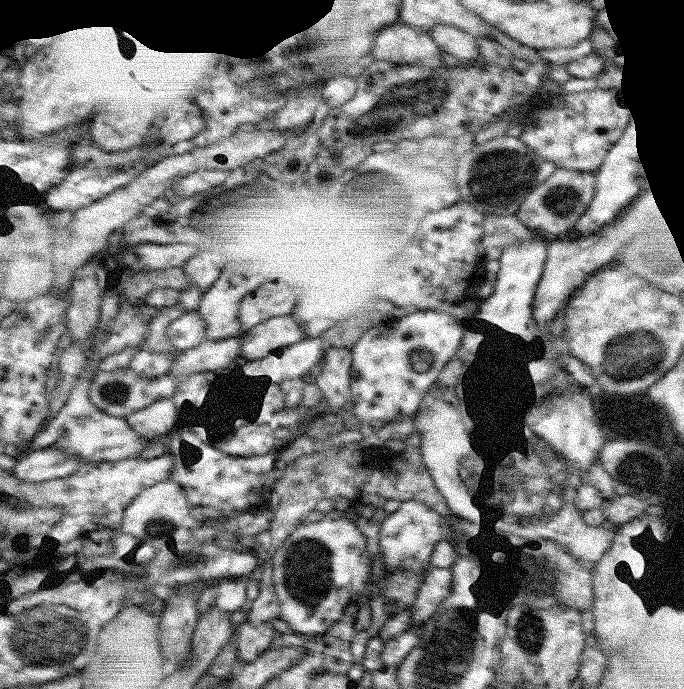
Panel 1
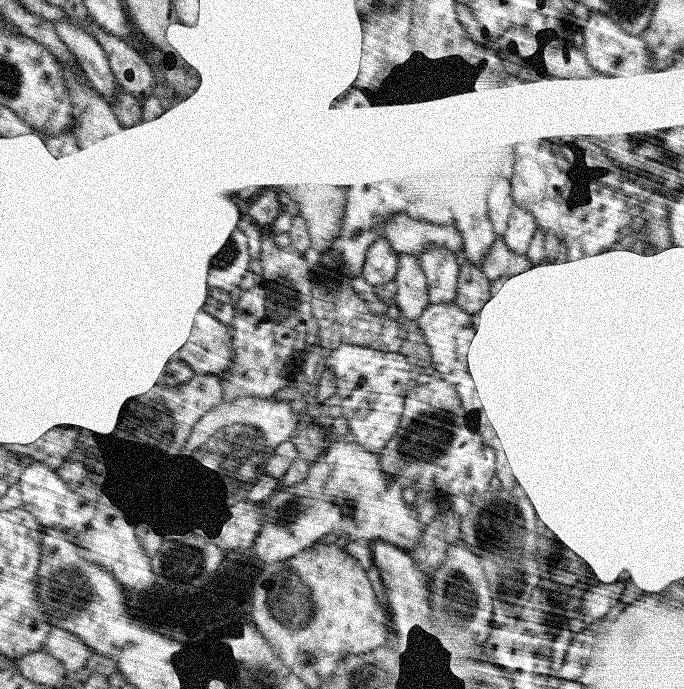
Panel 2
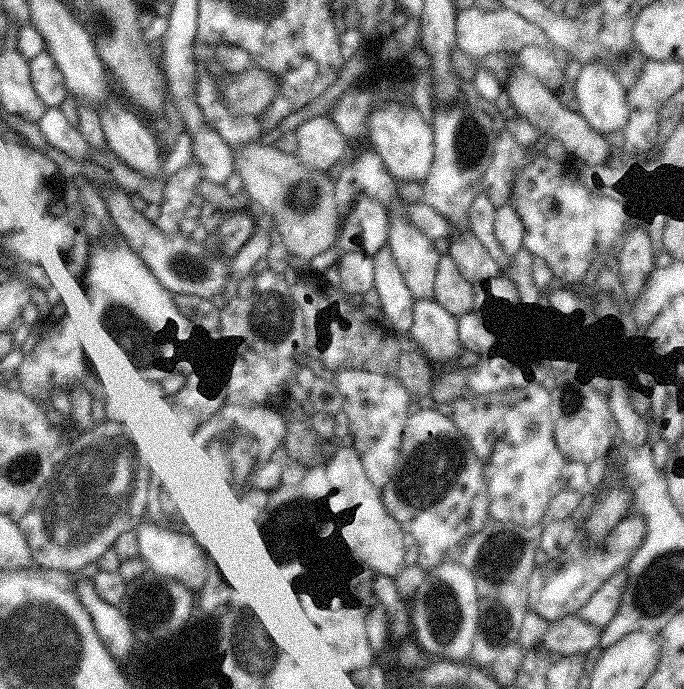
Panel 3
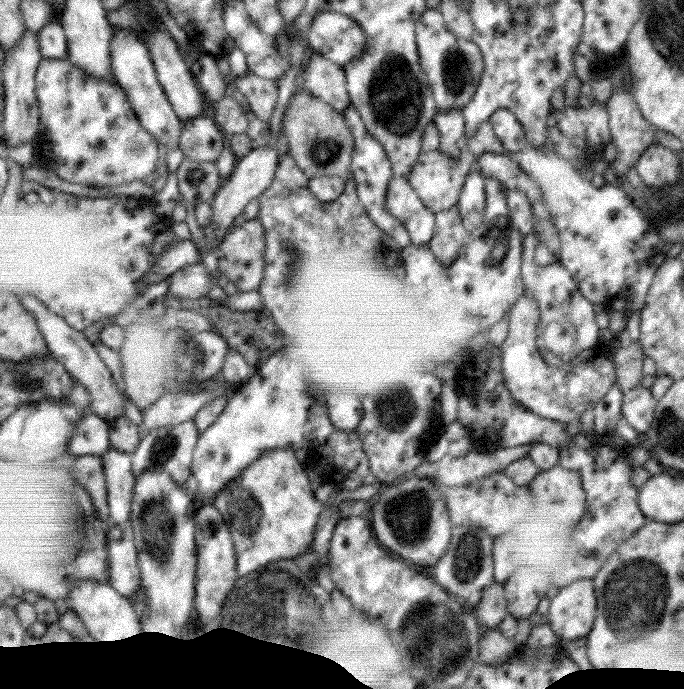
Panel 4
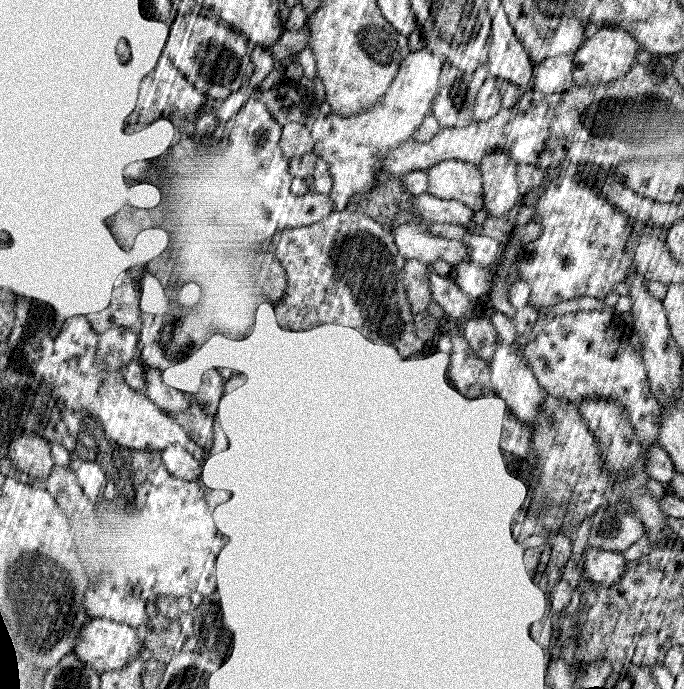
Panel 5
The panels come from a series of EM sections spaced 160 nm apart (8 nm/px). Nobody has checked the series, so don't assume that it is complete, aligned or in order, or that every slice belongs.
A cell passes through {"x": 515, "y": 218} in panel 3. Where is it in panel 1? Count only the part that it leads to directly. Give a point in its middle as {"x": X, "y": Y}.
{"x": 188, "y": 330}

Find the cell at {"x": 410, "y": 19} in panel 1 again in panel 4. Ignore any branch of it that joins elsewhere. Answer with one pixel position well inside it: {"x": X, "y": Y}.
{"x": 613, "y": 517}

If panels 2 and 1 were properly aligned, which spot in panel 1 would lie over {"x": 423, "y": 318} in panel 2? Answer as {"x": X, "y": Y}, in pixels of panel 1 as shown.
{"x": 305, "y": 336}

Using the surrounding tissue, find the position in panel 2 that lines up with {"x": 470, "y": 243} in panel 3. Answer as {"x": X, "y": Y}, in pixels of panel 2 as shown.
{"x": 496, "y": 238}

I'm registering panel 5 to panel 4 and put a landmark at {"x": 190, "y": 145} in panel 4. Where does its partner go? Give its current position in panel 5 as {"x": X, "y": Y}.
{"x": 498, "y": 380}

